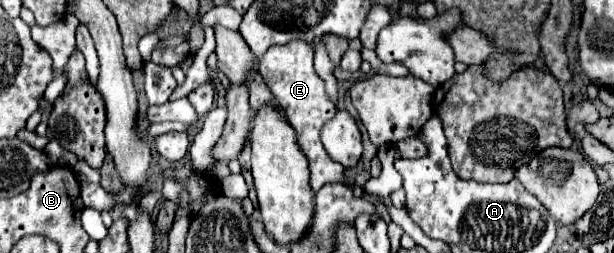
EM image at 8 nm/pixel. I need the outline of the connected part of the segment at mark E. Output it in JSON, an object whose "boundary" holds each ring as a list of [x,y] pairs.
{"boundary":[[[293,40],[283,46],[271,46],[261,58],[261,76],[279,102],[281,110],[285,112],[289,124],[299,134],[299,144],[311,162],[311,188],[317,192],[323,184],[329,182],[343,182],[343,166],[333,162],[321,144],[321,128],[327,120],[335,116],[335,106],[329,102],[325,94],[325,84],[315,74],[313,68],[313,54],[315,50],[311,44],[303,44],[303,40]]]}

